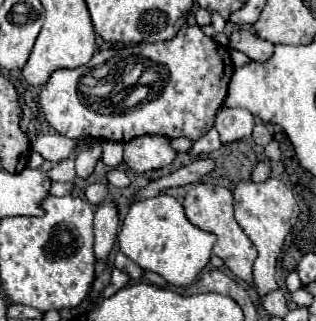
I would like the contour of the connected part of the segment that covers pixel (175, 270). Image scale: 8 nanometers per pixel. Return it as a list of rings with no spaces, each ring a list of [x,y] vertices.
[[[171,195],[141,199],[131,205],[119,231],[119,249],[141,269],[153,271],[171,285],[191,285],[211,259],[215,235],[191,225],[183,213],[183,205]]]

